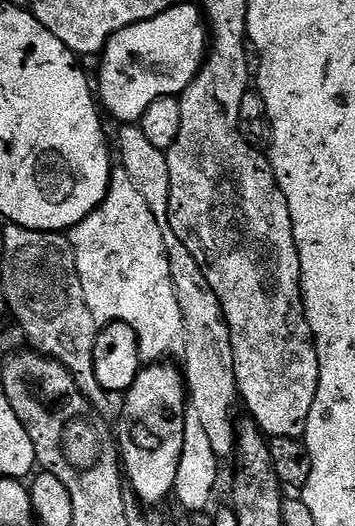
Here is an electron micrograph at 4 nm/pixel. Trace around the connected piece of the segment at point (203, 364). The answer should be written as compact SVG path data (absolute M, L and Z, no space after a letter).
M140 127L121 128L124 129L117 134L116 140L114 136L114 148L118 153L119 167L124 168L126 174L130 174L130 182L138 186L138 194L142 194L146 206L150 206L150 214L154 214L155 220L158 221L158 230L162 230L162 242L166 242L170 274L184 323L182 375L191 415L200 423L202 430L206 430L206 438L210 438L210 446L214 446L214 454L218 458L231 457L236 451L237 430L234 420L232 424L232 407L238 404L238 393L234 374L234 350L230 346L228 323L222 314L218 294L210 290L210 282L206 282L206 274L202 274L198 262L192 257L190 250L182 246L178 234L174 234L168 221L170 166L166 153L158 150L158 146L153 146L146 138L146 134L142 134Z

